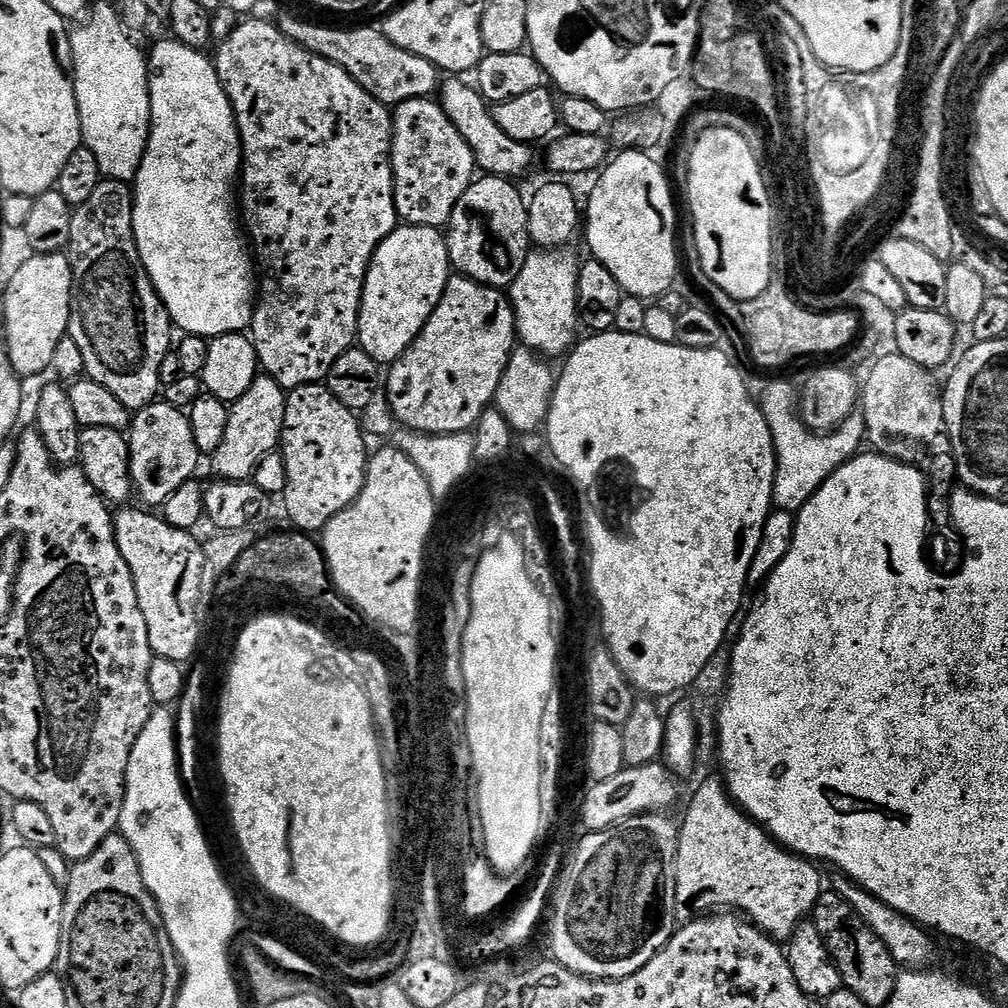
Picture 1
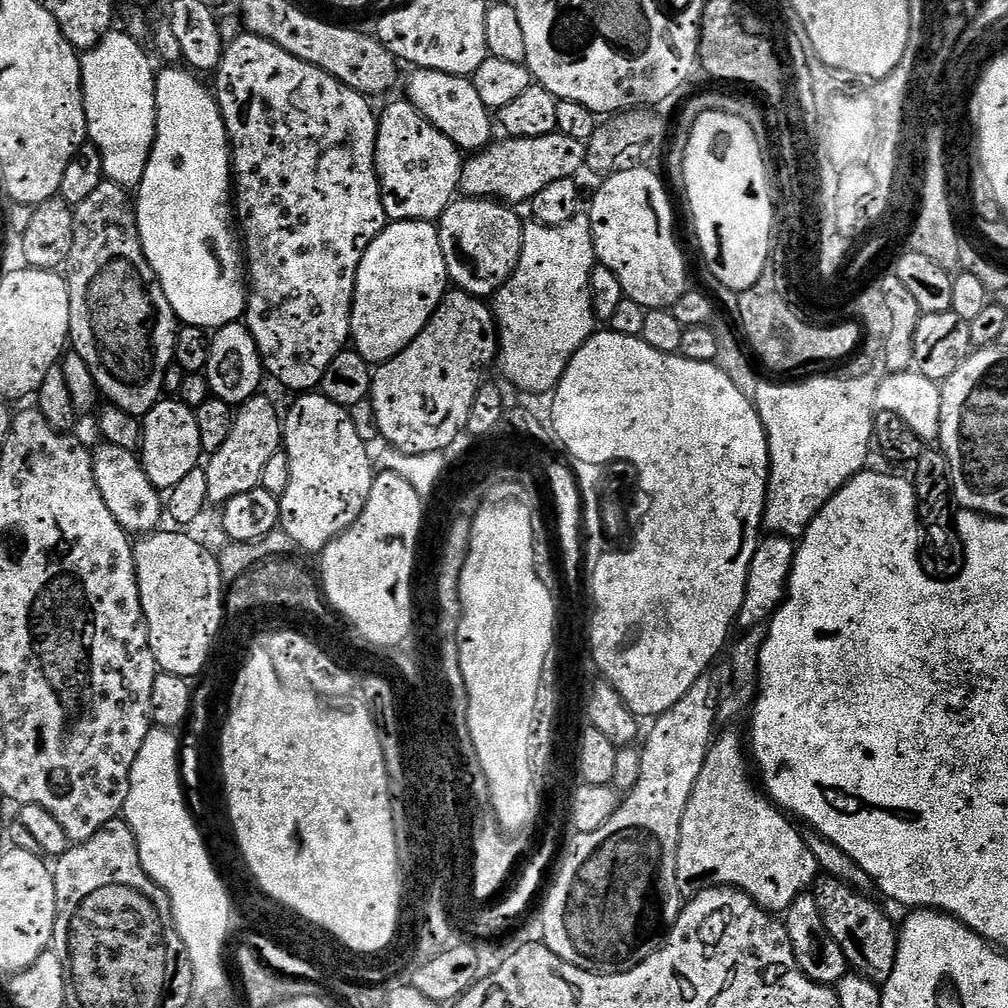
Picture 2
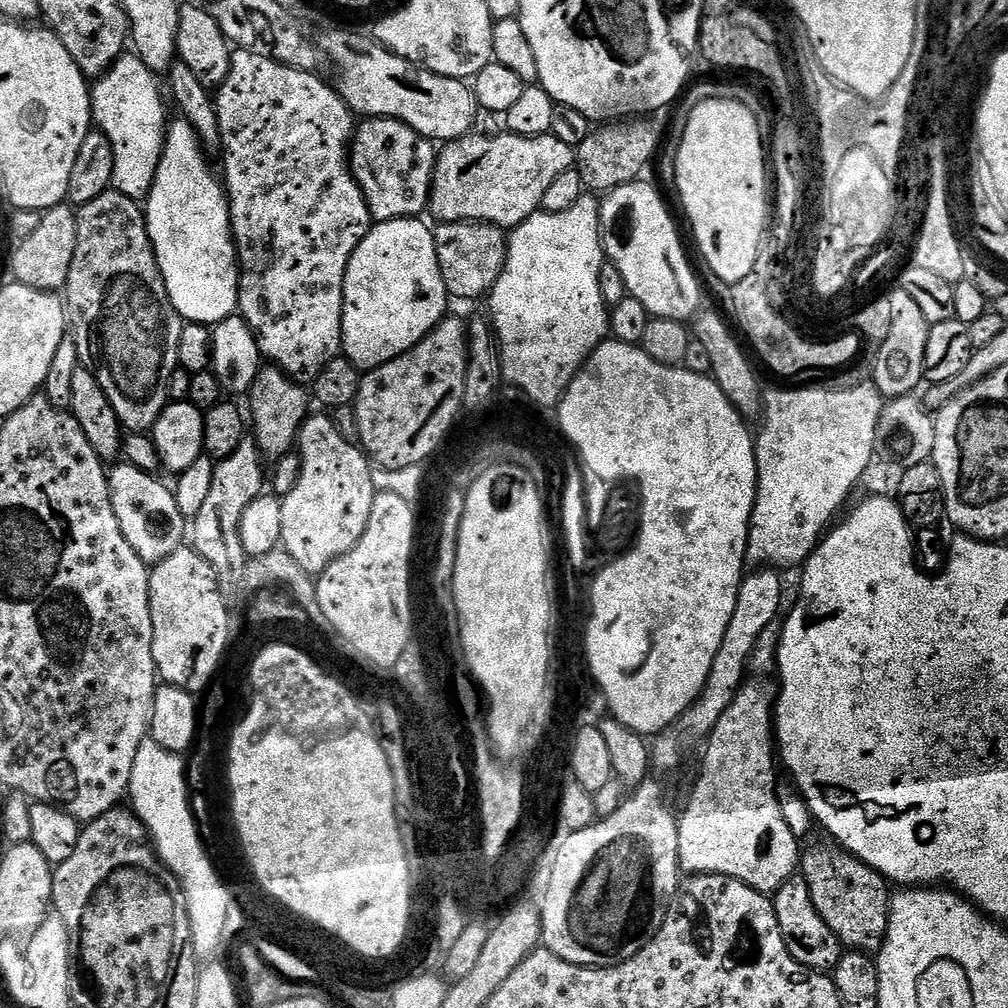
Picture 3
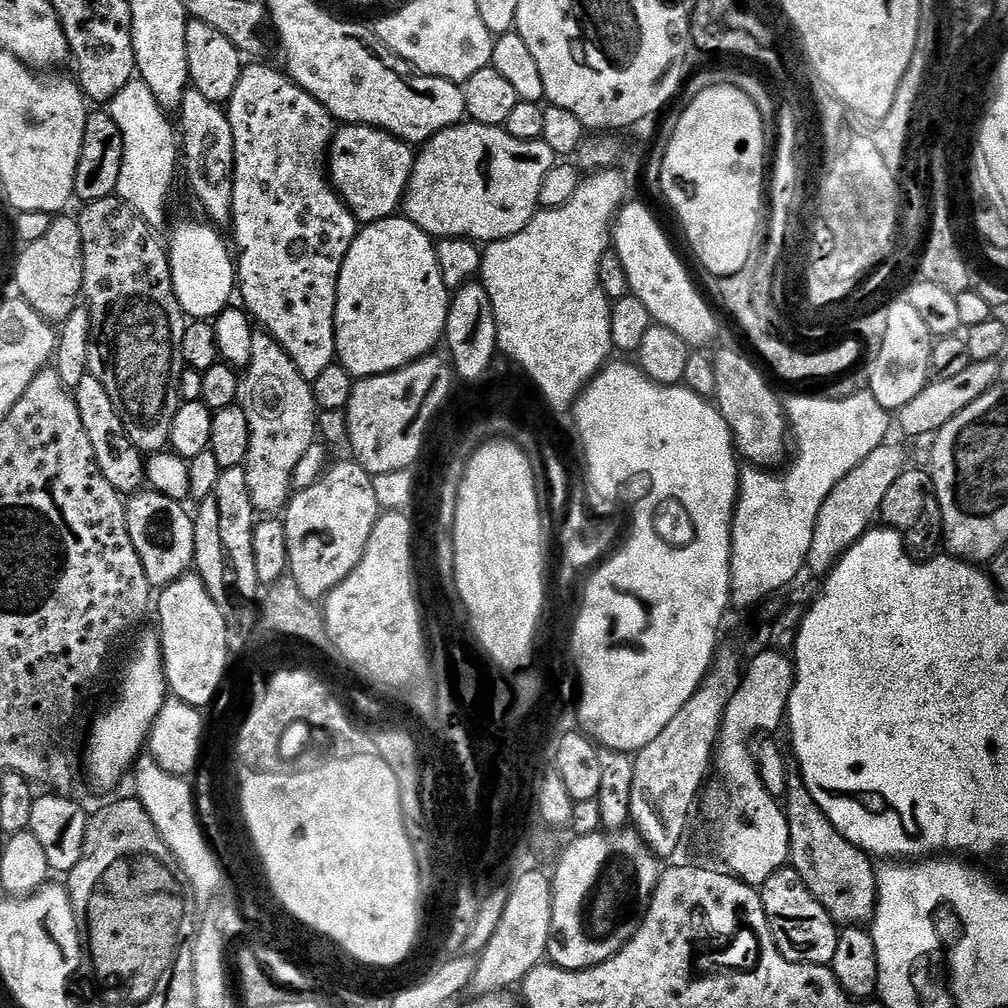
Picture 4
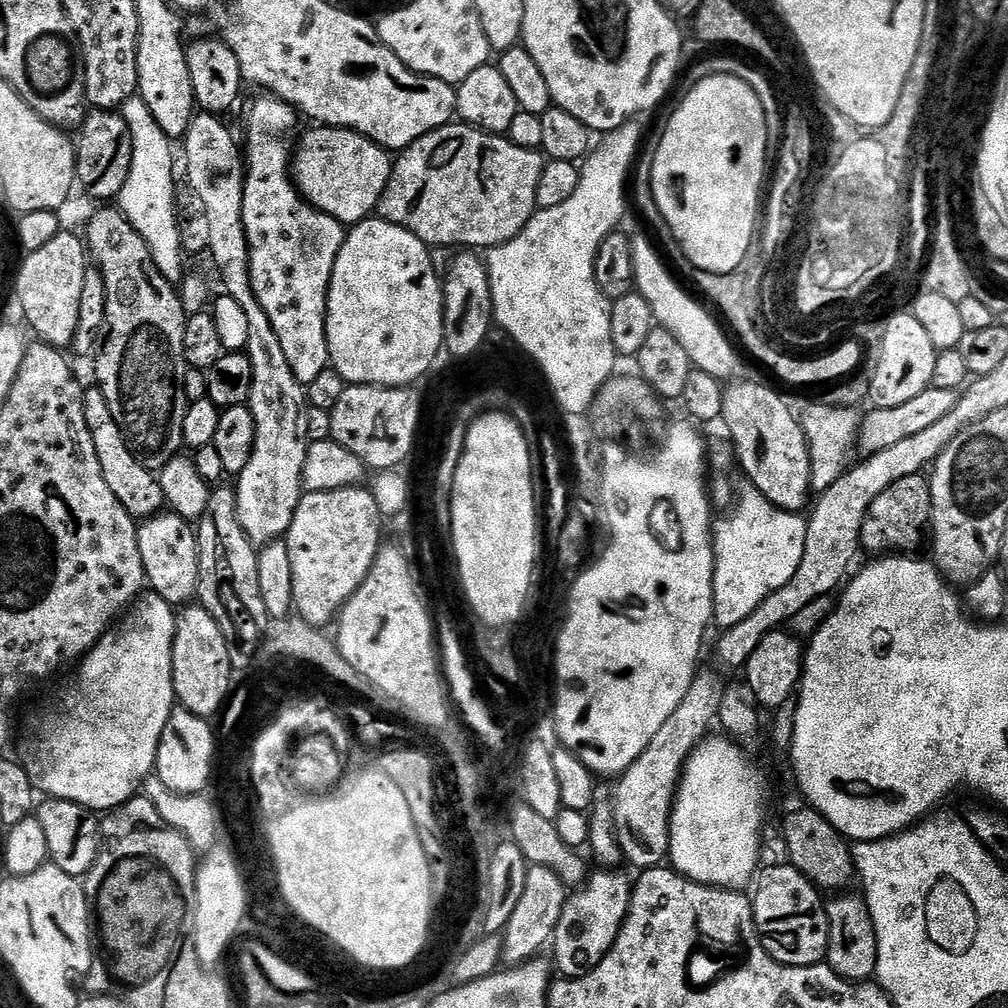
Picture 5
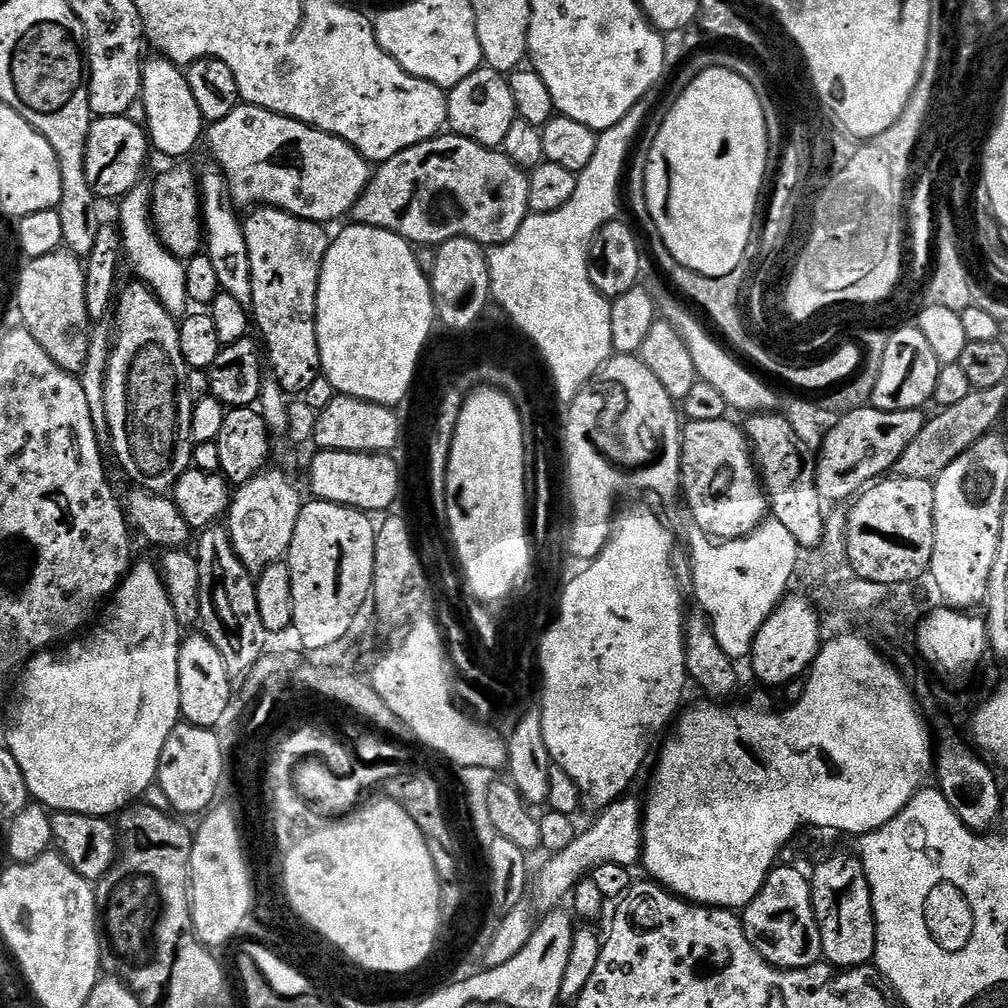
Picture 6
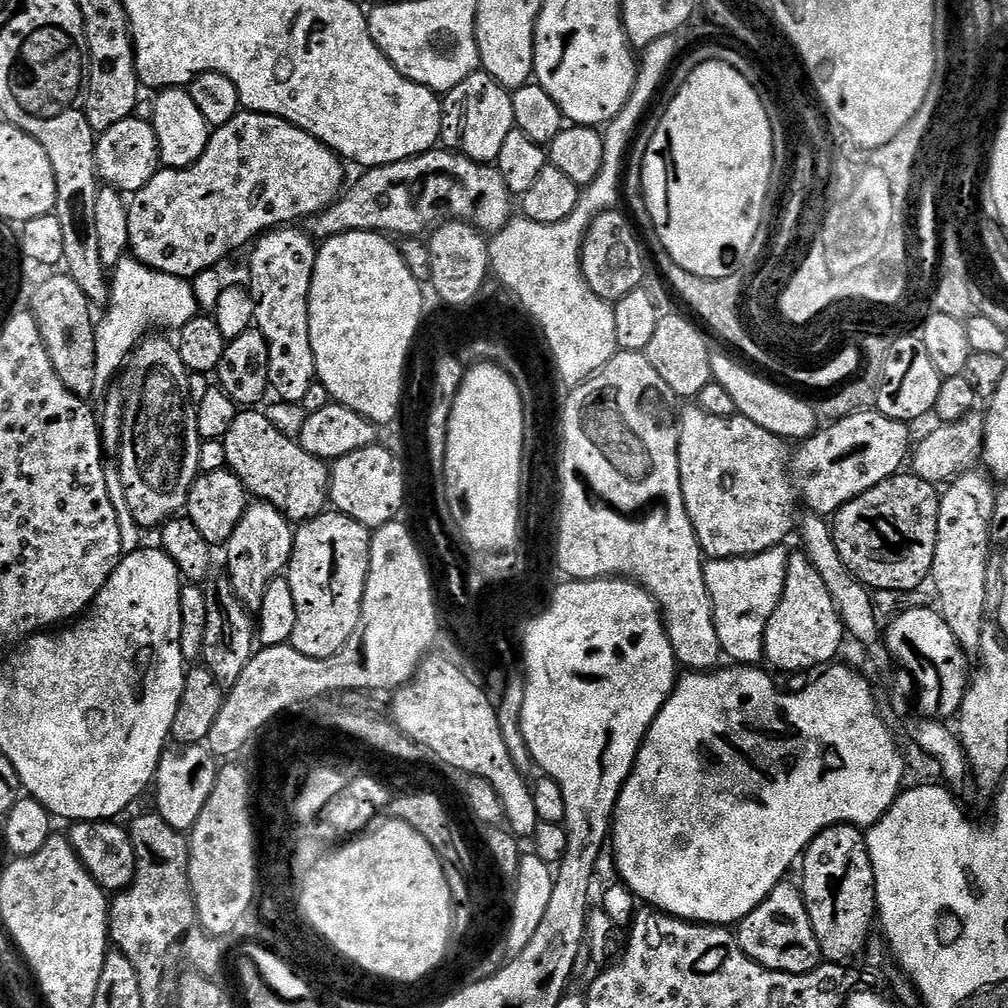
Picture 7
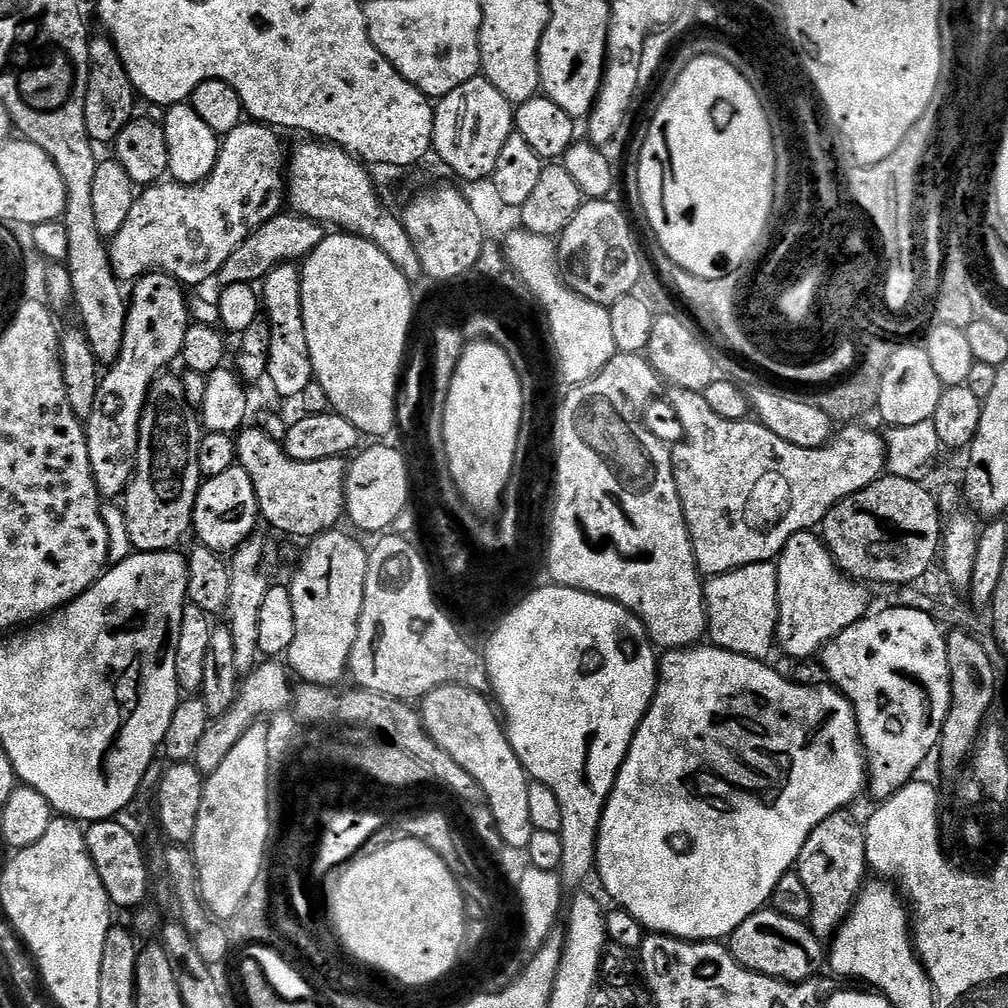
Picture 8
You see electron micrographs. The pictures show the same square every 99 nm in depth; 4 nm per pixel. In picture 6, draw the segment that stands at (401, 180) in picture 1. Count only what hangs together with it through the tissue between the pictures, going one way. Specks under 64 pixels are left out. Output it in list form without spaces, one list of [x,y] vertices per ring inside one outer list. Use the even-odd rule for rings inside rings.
[[[243,102],[230,110],[226,118],[207,129],[206,144],[212,147],[217,162],[221,164],[217,165],[228,179],[228,195],[237,209],[248,210],[253,206],[285,208],[298,218],[313,220],[316,224],[325,226],[331,225],[331,220],[340,220],[351,213],[374,171],[370,161],[358,154],[358,150],[350,146],[350,142],[289,116]]]

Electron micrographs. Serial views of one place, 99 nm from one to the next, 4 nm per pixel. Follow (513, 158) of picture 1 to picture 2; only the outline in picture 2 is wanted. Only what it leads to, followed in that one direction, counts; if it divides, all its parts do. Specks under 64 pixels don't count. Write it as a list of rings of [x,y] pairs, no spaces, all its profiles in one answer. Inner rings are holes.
[[[416,70],[408,80],[406,99],[416,107],[435,128],[442,130],[460,148],[461,153],[475,154],[493,143],[494,116],[489,108],[478,98],[471,79],[466,76],[451,76],[434,70]]]

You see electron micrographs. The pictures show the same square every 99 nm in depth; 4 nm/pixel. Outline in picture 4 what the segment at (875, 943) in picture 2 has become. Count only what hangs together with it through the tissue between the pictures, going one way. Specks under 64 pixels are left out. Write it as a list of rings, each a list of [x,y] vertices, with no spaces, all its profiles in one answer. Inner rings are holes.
[[[785,755],[786,794],[782,807],[790,826],[788,864],[806,882],[806,890],[822,902],[826,914],[840,926],[864,926],[876,914],[876,870],[873,857],[854,846],[830,822],[830,818],[814,802],[814,794],[806,786],[795,755]]]

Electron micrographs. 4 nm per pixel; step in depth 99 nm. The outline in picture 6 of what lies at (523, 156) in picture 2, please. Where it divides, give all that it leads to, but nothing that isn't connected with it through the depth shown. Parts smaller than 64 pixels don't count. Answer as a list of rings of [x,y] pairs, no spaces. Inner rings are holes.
[[[441,134],[432,140],[422,142],[418,146],[410,146],[406,150],[394,154],[394,158],[385,160],[383,164],[379,165],[373,171],[372,178],[369,180],[366,190],[358,198],[356,205],[352,207],[350,216],[355,223],[374,226],[382,230],[390,230],[402,237],[403,240],[407,240],[413,246],[439,246],[446,243],[447,240],[453,240],[454,238],[470,238],[474,242],[485,246],[495,246],[497,244],[504,244],[510,238],[514,238],[514,234],[518,234],[522,222],[529,214],[528,172],[525,169],[519,168],[500,148],[487,148],[465,136]]]

